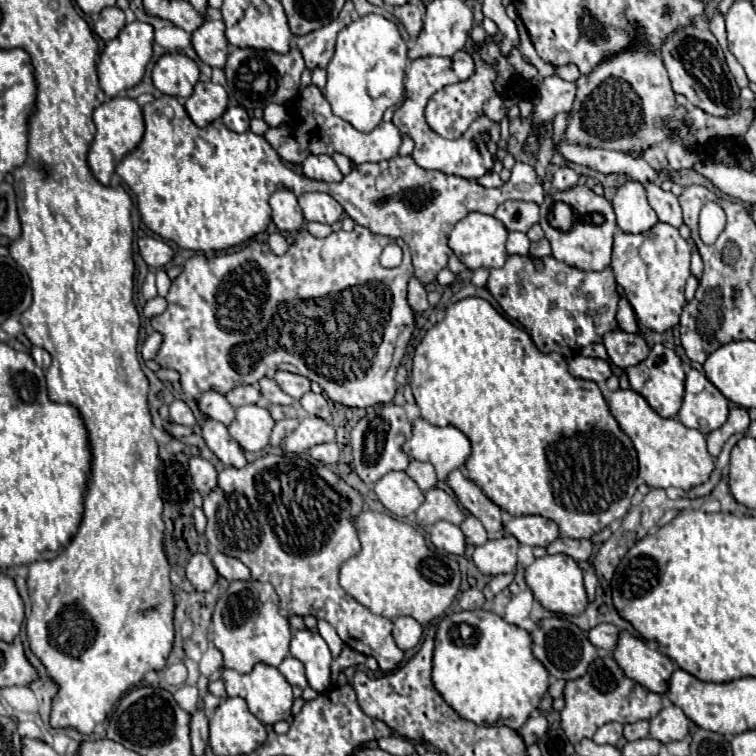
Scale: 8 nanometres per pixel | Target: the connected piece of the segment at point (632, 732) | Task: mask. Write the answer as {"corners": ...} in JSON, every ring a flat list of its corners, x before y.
{"corners":[[644,720,624,726,624,738,626,738,628,742,640,740,640,738,646,738,646,736,648,736,648,722,644,722]]}

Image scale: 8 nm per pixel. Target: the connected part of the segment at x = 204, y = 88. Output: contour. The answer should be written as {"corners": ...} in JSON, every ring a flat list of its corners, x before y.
{"corners":[[198,82,194,86,192,96,186,100,184,108,196,126,208,126,216,118,220,118,226,110,226,90,214,82]]}

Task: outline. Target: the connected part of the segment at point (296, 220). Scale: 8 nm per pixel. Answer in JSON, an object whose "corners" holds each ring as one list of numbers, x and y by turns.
{"corners":[[278,190,270,196,272,222,280,232,296,232,302,226,302,210,292,190]]}

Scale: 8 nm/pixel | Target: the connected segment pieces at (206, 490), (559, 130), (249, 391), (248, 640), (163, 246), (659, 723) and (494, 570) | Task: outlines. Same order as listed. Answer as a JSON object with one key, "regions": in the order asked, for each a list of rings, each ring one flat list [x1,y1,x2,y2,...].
{"regions":[[[200,456,190,458,190,476,194,488,202,496,208,496,216,488,216,468,208,460,202,460]],[[560,112,560,116,554,118,554,136,552,136,552,142,554,144,562,138,562,134,566,132,566,128,568,128,568,114,566,112]],[[236,386,236,388,232,388,232,390,226,394,228,402,230,402,234,408,244,406,244,404,256,404,256,402,260,400,260,396,262,396,262,394,260,394,254,386]],[[246,580,232,582,222,598,216,602,212,616,212,636,214,646,224,658,224,668,232,668,240,674,252,672,256,664,278,666,288,656,290,630,288,620,278,612,278,598,270,584]],[[150,236,138,240,138,250,150,268,164,268,168,262,172,262,174,256,172,248,164,240,150,238]],[[668,706,650,720,650,736,662,744,688,738,688,718,678,706]],[[500,536,500,538,488,540,484,546,478,546,472,558,476,568,486,576,506,574,516,568,518,546,520,544,514,536]]]}

